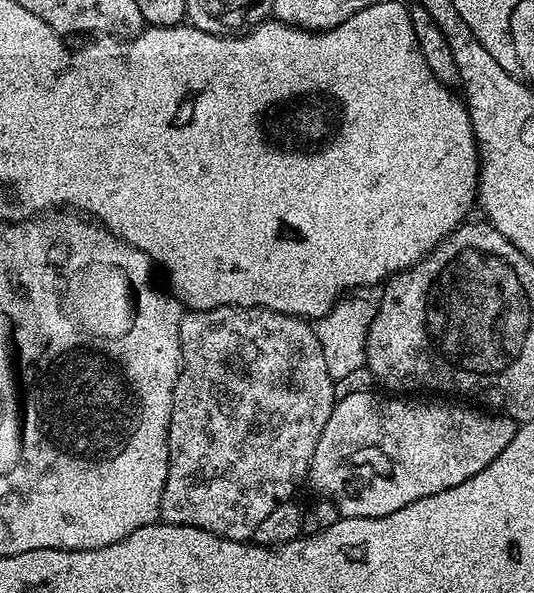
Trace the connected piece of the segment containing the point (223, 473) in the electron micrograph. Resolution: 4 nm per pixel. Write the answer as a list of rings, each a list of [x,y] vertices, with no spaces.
[[[223,306],[213,310],[188,310],[181,317],[180,351],[180,375],[174,387],[172,415],[168,425],[168,475],[162,492],[160,518],[175,526],[193,526],[214,532],[219,538],[247,542],[254,536],[254,528],[258,528],[258,523],[270,516],[278,504],[289,501],[293,497],[292,493],[299,488],[300,481],[303,483],[307,479],[314,448],[318,448],[318,436],[322,436],[322,428],[326,428],[326,420],[330,420],[330,412],[336,407],[334,379],[326,368],[322,344],[318,344],[315,329],[303,318],[264,310],[260,306]]]

